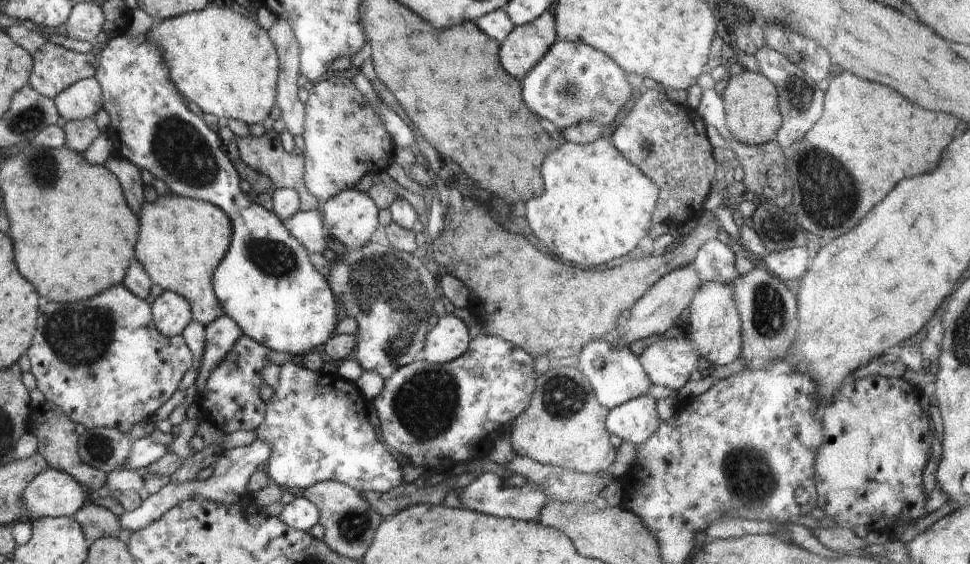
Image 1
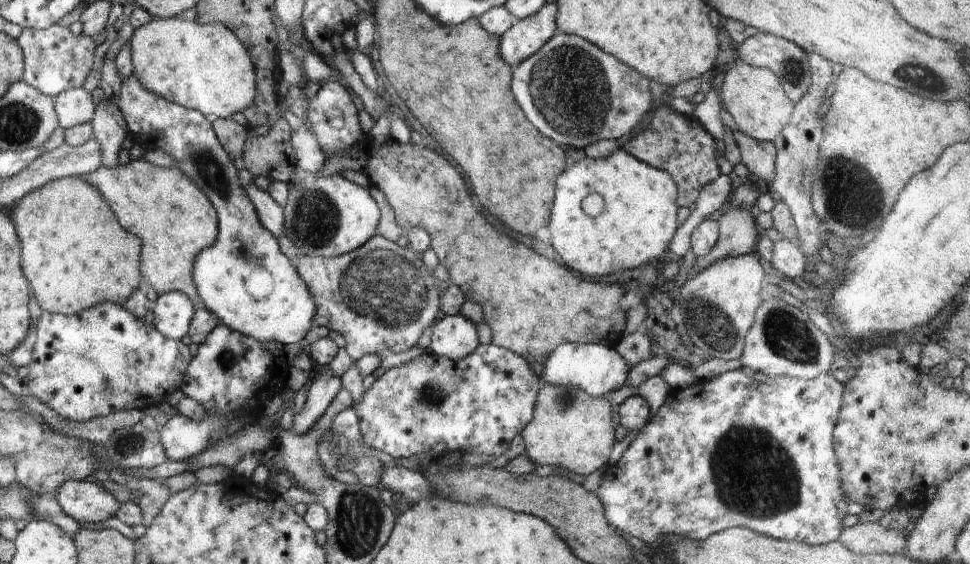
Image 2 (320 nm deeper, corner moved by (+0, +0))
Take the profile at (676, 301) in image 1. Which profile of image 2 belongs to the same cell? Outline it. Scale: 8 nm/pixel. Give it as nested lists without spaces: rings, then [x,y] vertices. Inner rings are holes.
[[[740,207],[724,209],[717,216],[719,239],[706,256],[700,256],[697,259],[693,273],[707,267],[714,261],[755,252],[759,236],[755,214],[755,208],[751,210]]]

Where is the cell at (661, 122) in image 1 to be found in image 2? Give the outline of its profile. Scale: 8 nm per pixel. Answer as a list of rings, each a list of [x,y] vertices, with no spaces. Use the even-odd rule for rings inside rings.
[[[670,104],[658,106],[654,110],[651,125],[646,126],[636,138],[628,140],[622,148],[639,161],[666,171],[672,176],[677,184],[679,207],[692,208],[701,188],[721,175],[716,163],[715,138],[698,122],[696,117],[677,114]]]

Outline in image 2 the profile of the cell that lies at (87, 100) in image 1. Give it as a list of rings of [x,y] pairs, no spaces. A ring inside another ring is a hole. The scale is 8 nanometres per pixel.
[[[71,88],[53,97],[53,103],[59,125],[64,129],[90,123],[95,115],[94,110],[97,110],[92,94],[88,94],[84,88]]]

